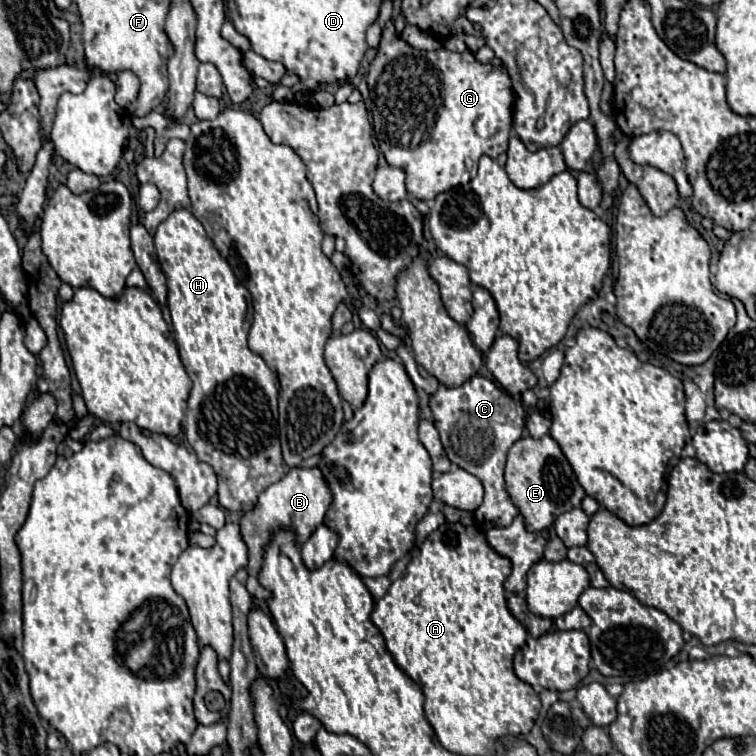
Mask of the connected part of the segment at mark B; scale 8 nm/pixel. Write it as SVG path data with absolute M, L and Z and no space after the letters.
M294 467L286 473L286 477L282 477L278 483L270 485L260 497L258 503L254 507L254 511L244 513L242 521L240 521L240 529L242 529L242 539L248 545L250 551L250 561L248 561L248 575L256 577L258 569L262 565L262 547L266 545L266 541L270 541L272 533L280 527L288 527L294 531L298 545L302 545L312 531L322 523L328 507L332 503L332 489L324 477L324 473L318 467Z

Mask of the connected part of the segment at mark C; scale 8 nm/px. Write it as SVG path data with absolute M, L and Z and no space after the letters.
M474 375L460 387L438 385L438 391L430 395L430 409L448 459L468 473L474 473L484 485L484 503L476 511L478 523L484 529L510 525L518 509L506 491L504 463L512 443L522 437L526 419L522 403L514 401L514 397L502 391L492 379Z

